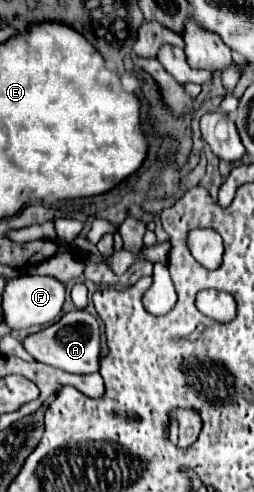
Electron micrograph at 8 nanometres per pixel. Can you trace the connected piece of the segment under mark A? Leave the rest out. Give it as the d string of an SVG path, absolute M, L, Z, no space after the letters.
M73 309L65 313L57 323L45 327L39 333L29 335L23 341L27 353L41 363L47 363L51 367L63 369L67 373L79 373L79 375L91 375L99 371L99 355L101 355L101 331L99 323L93 315L81 309Z

